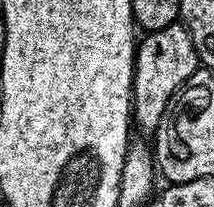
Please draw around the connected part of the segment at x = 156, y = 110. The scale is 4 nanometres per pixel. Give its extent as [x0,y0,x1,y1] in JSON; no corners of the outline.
[131,22,198,134]

